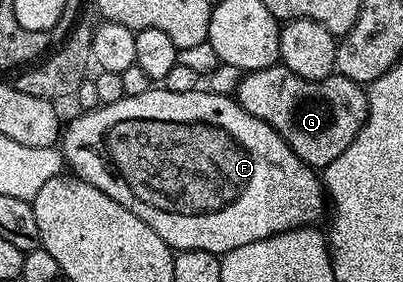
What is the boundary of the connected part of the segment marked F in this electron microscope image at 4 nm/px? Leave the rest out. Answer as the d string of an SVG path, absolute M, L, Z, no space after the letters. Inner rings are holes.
M160 86L150 87L147 94L125 95L119 102L102 104L93 111L82 111L70 124L68 121L64 125L63 135L59 141L59 151L65 157L65 163L71 169L72 175L93 184L99 190L107 193L115 202L119 202L119 206L131 210L131 214L135 214L140 220L147 222L147 226L151 226L151 230L155 230L155 234L159 234L159 238L163 238L163 242L168 248L177 252L207 250L224 254L235 250L236 247L247 246L248 243L271 238L272 235L291 228L316 225L316 220L321 215L324 217L327 212L327 197L322 177L309 165L304 164L291 150L291 146L287 146L287 142L283 142L280 134L271 126L267 126L267 122L247 114L247 110L243 110L232 95L221 95L206 90L187 94L171 94L171 90Z

